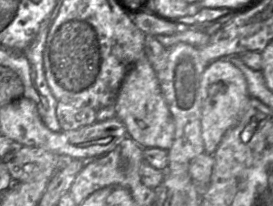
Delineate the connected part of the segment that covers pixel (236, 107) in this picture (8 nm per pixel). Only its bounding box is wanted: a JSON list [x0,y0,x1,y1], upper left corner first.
[200,59,250,155]

